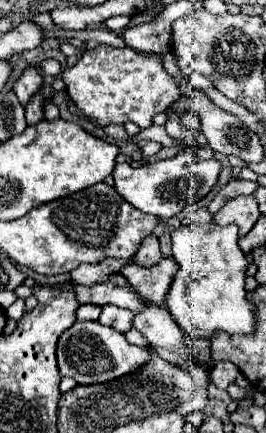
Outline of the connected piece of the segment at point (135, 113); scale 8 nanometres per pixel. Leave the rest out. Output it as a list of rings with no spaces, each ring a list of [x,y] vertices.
[[[106,44],[86,50],[76,66],[62,72],[62,80],[80,114],[100,128],[126,122],[148,128],[156,114],[166,112],[168,106],[182,96],[174,78],[162,68],[160,56],[140,56],[132,48],[118,50]]]

